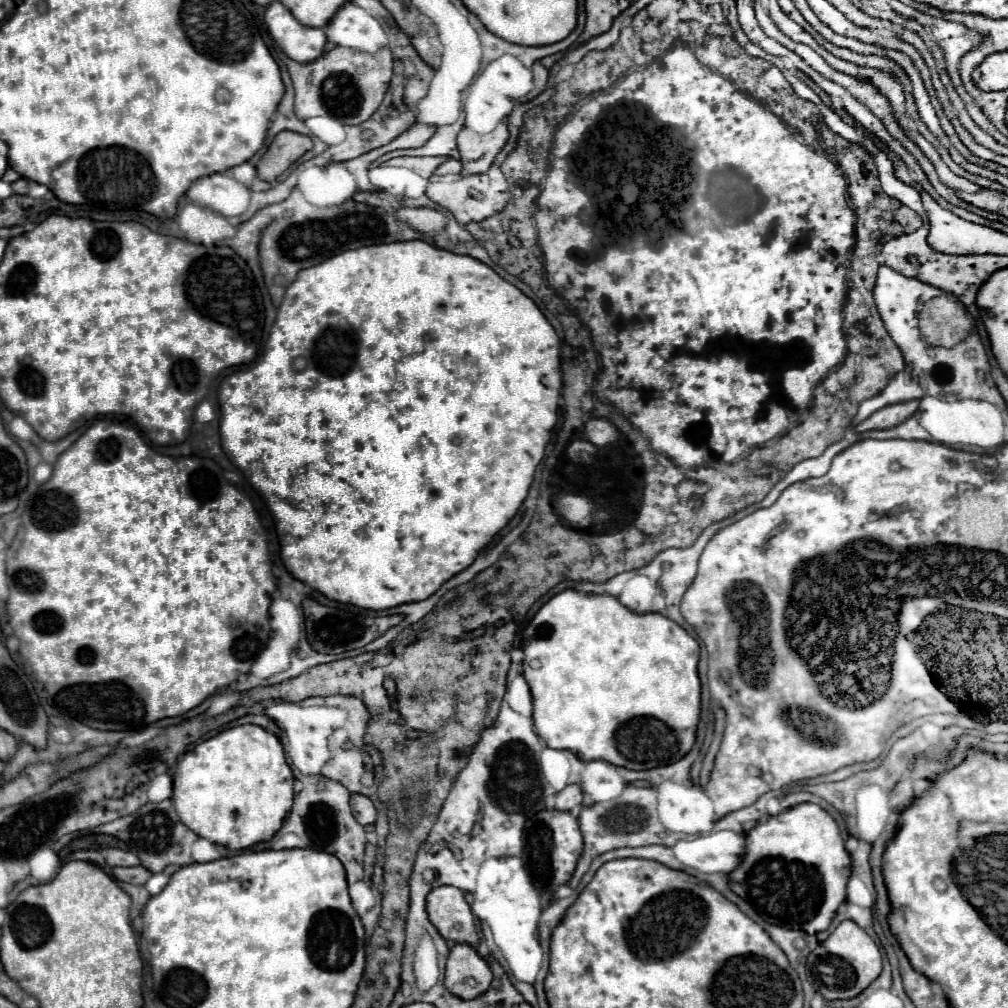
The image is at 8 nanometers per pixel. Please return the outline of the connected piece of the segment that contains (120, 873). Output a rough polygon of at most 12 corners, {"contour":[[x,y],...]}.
{"contour":[[142,866],[114,868],[114,878],[146,884],[150,870]]}

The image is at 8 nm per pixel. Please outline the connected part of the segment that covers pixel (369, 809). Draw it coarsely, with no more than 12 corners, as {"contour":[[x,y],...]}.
{"contour":[[352,794],[358,824],[374,824],[376,808],[368,796]]}

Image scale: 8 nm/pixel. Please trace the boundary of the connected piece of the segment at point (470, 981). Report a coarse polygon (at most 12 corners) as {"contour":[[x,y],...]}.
{"contour":[[474,946],[450,948],[444,982],[472,1000],[488,990],[492,972]]}

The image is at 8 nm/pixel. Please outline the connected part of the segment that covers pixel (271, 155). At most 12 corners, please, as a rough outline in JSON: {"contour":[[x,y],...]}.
{"contour":[[280,132],[258,162],[258,178],[272,182],[312,148],[306,134]]}

